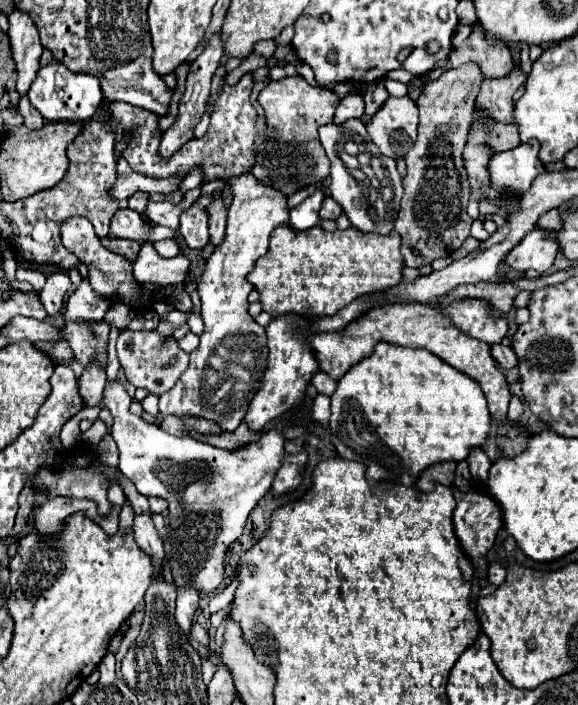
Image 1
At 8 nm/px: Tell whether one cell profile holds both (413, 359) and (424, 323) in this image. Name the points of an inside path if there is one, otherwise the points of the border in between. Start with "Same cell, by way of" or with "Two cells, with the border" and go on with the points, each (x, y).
Two cells, with the border (376, 347), (380, 342), (387, 342), (396, 346), (426, 349), (453, 367)

